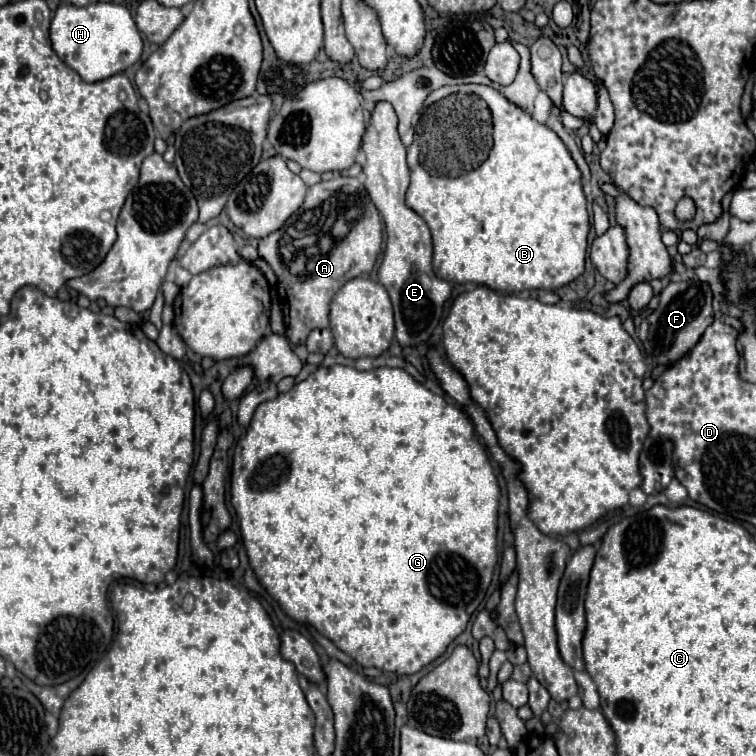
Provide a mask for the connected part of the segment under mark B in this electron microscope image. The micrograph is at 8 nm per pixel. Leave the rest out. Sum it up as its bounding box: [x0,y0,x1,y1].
[406,84,590,292]

